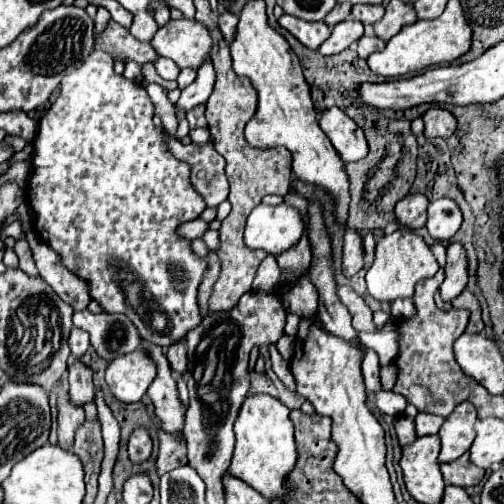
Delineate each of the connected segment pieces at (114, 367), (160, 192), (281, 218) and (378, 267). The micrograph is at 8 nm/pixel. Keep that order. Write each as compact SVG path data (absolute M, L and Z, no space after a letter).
M144 349L116 357L106 369L106 383L122 403L138 403L156 377L156 367Z
M96 49L82 67L74 69L74 73L70 73L62 79L60 93L58 93L56 101L52 103L48 113L38 123L38 133L34 139L34 157L32 157L34 175L30 177L26 199L34 211L34 229L44 239L44 243L48 243L54 251L58 251L62 255L62 261L66 263L66 267L70 267L74 273L78 273L80 277L84 277L90 283L92 299L96 299L104 307L104 311L108 311L108 313L124 313L126 317L130 317L130 321L136 325L142 339L152 341L160 347L166 347L166 345L172 345L174 341L180 341L182 337L186 337L186 333L190 329L194 329L194 325L198 325L198 321L202 319L198 313L196 293L198 293L198 285L202 281L202 273L206 269L206 261L190 251L190 241L180 239L176 235L176 227L184 221L198 219L198 215L206 209L206 205L190 183L190 167L184 161L178 161L172 157L172 153L166 149L166 143L162 141L162 131L154 127L152 117L154 117L154 105L152 105L146 89L134 81L128 81L122 75L116 75L114 73L114 59L108 53Z
M258 205L246 221L244 239L250 249L264 249L270 255L290 249L304 233L300 213L290 205Z
M398 229L392 235L384 235L376 243L376 259L366 273L368 293L378 301L392 303L400 297L412 297L414 289L420 281L430 279L436 275L440 265L436 263L430 247L424 243L422 237L412 233L410 229Z

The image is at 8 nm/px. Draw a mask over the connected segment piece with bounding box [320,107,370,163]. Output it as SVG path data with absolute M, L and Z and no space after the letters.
M338 107L326 109L320 115L320 127L346 163L360 161L368 155L370 149L364 131Z

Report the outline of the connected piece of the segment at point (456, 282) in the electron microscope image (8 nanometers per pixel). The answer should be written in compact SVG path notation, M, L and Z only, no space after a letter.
M450 243L446 249L448 261L446 261L446 279L440 285L440 295L444 301L452 301L466 289L468 281L468 261L466 251L460 243Z

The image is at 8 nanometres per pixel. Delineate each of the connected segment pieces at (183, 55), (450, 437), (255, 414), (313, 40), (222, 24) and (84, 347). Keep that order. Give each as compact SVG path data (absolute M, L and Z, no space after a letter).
M182 17L160 27L152 39L152 47L172 59L180 69L200 69L210 59L212 37L202 23Z
M470 401L460 403L454 409L454 413L450 413L444 419L444 425L438 431L438 437L442 439L442 451L438 457L440 463L450 463L470 449L476 437L476 431L474 431L476 421L478 421L476 409Z
M256 393L246 397L240 407L240 413L234 423L236 449L230 463L230 473L246 481L250 487L266 495L266 499L282 499L282 481L286 473L294 467L296 445L294 445L294 427L290 421L290 409L276 397Z
M282 15L278 19L278 23L286 31L290 31L308 49L318 49L330 37L330 33L332 33L332 29L324 21L308 23L308 21L302 21L298 17L292 17L292 15Z
M220 11L216 21L218 21L218 29L222 31L224 39L230 43L230 41L232 41L232 37L234 37L234 29L236 29L238 17L236 17L232 11Z
M76 327L72 329L68 343L70 343L70 351L72 351L72 355L74 355L74 357L78 357L78 359L80 359L80 357L88 351L88 347L90 347L88 333L86 333L86 331L82 331L82 329L76 329Z

